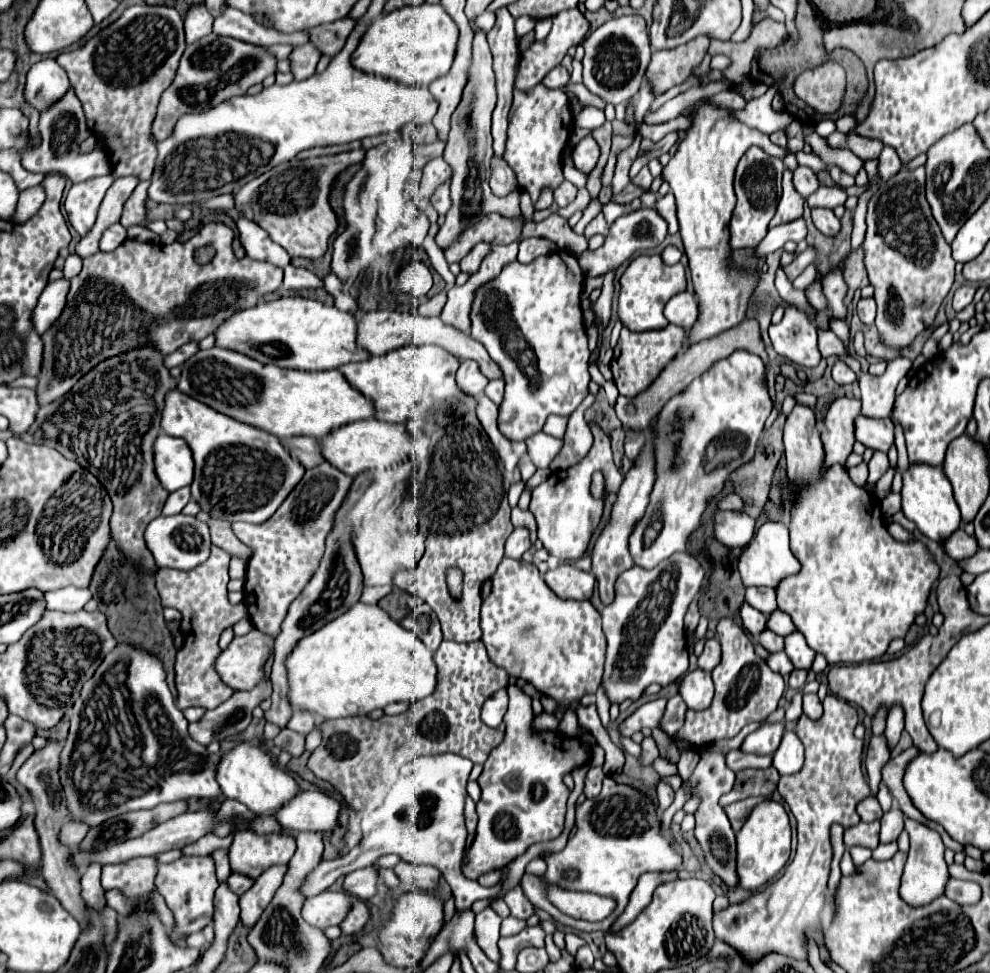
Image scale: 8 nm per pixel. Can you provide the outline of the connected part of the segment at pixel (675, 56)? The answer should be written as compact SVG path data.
M698 36L672 51L654 51L646 71L646 79L654 97L666 93L674 85L684 83L688 75L692 75L692 69L704 59L709 45L710 39L707 36Z

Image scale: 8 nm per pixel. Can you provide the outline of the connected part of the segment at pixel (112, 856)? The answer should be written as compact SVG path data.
M186 811L186 813L182 813L182 815L178 815L178 817L170 819L170 821L164 821L162 825L154 825L154 829L150 829L150 831L144 833L142 837L108 845L106 849L102 849L102 853L94 853L94 857L90 857L90 853L82 853L82 849L72 849L70 863L72 863L76 869L84 869L84 867L88 867L90 863L100 863L100 865L122 863L122 861L128 861L128 859L134 859L134 857L156 855L156 853L170 851L170 849L182 849L184 845L190 845L190 843L194 843L196 839L200 839L202 835L210 833L210 829L212 829L212 825L214 825L214 815L216 815L216 813L208 813L208 811L196 811L196 813Z

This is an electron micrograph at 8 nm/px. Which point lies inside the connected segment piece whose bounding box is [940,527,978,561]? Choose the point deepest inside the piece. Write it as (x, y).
(959, 545)

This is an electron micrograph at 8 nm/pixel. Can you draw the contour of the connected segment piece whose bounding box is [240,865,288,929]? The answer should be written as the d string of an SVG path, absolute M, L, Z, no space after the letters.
M272 865L270 869L266 869L256 883L252 885L252 889L248 889L242 897L240 897L240 919L244 923L244 927L252 927L258 917L262 915L262 911L268 907L268 903L272 901L276 889L282 885L284 875L286 875L288 865Z

